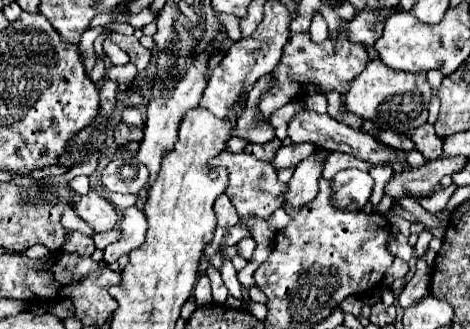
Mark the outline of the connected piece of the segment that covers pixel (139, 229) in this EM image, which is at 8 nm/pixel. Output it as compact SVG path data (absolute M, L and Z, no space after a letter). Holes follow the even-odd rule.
M136 206L128 208L124 212L124 218L120 222L122 238L116 244L110 244L104 249L103 261L112 264L118 261L122 254L130 254L130 250L142 246L147 232L147 219L142 210ZM112 250L112 252L110 252Z

